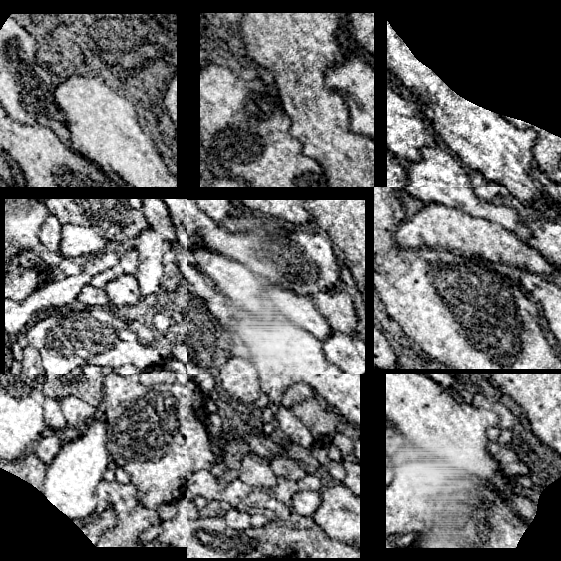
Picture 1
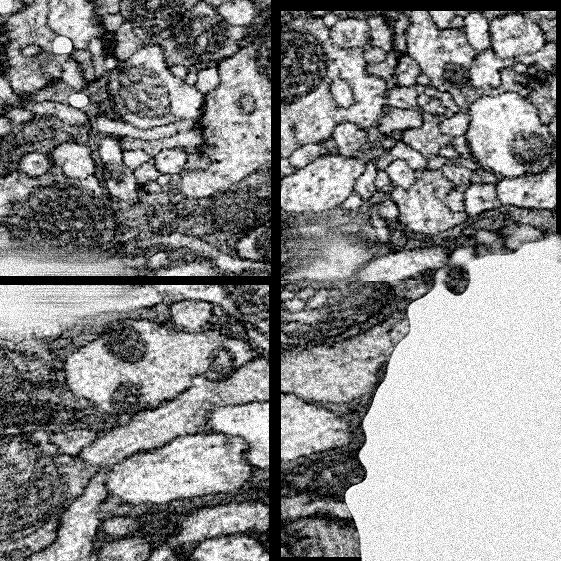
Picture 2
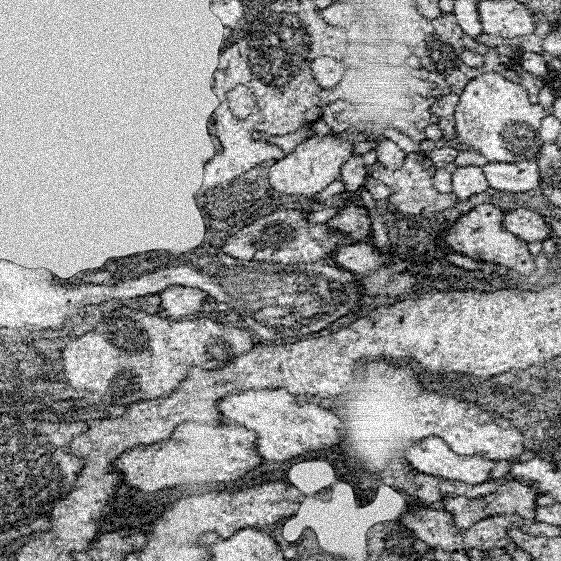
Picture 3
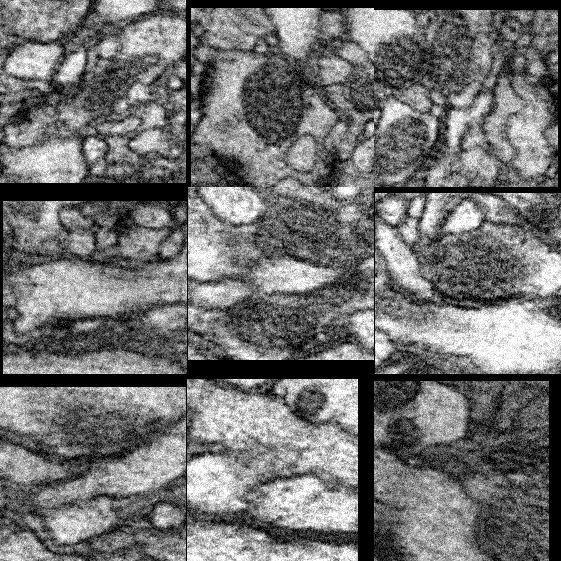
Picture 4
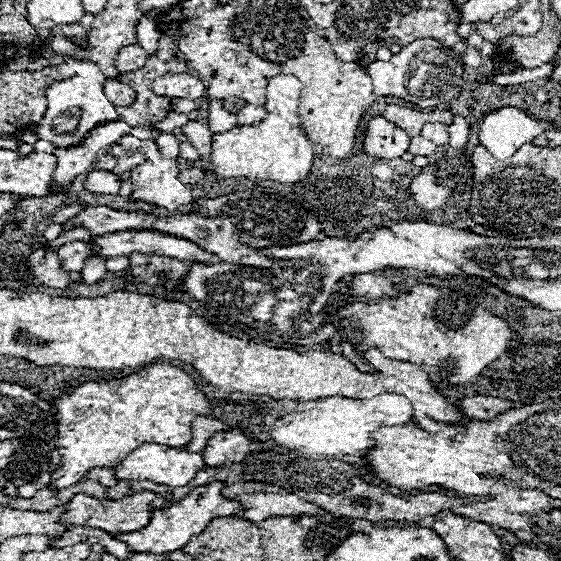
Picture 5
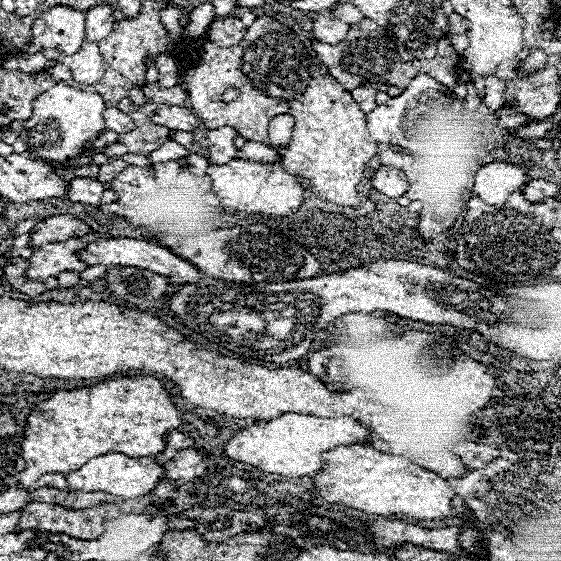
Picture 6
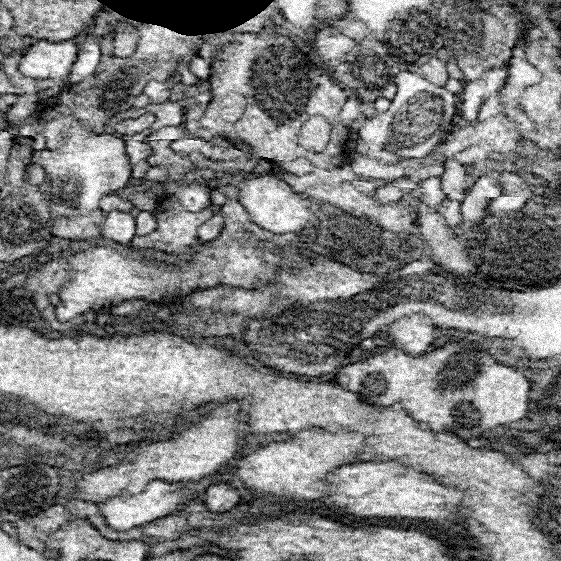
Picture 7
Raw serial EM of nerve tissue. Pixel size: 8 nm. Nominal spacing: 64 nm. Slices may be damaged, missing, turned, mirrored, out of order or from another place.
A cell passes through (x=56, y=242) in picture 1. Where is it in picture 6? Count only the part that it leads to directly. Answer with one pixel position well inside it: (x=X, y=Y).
(x=536, y=190)

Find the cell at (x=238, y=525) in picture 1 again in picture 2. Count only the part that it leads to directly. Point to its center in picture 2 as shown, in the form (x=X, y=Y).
(x=406, y=71)

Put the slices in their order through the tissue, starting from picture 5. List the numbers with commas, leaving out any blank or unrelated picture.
5, 6, 2, 3, 7, 4, 1

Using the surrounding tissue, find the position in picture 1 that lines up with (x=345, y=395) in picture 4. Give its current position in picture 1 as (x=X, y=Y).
(x=275, y=168)

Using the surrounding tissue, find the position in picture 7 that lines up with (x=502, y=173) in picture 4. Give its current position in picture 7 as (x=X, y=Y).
(x=520, y=145)

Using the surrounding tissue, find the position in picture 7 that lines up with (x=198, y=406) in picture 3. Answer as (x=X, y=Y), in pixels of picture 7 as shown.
(x=394, y=441)

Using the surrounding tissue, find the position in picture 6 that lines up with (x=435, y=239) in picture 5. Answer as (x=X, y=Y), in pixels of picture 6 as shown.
(x=426, y=283)

